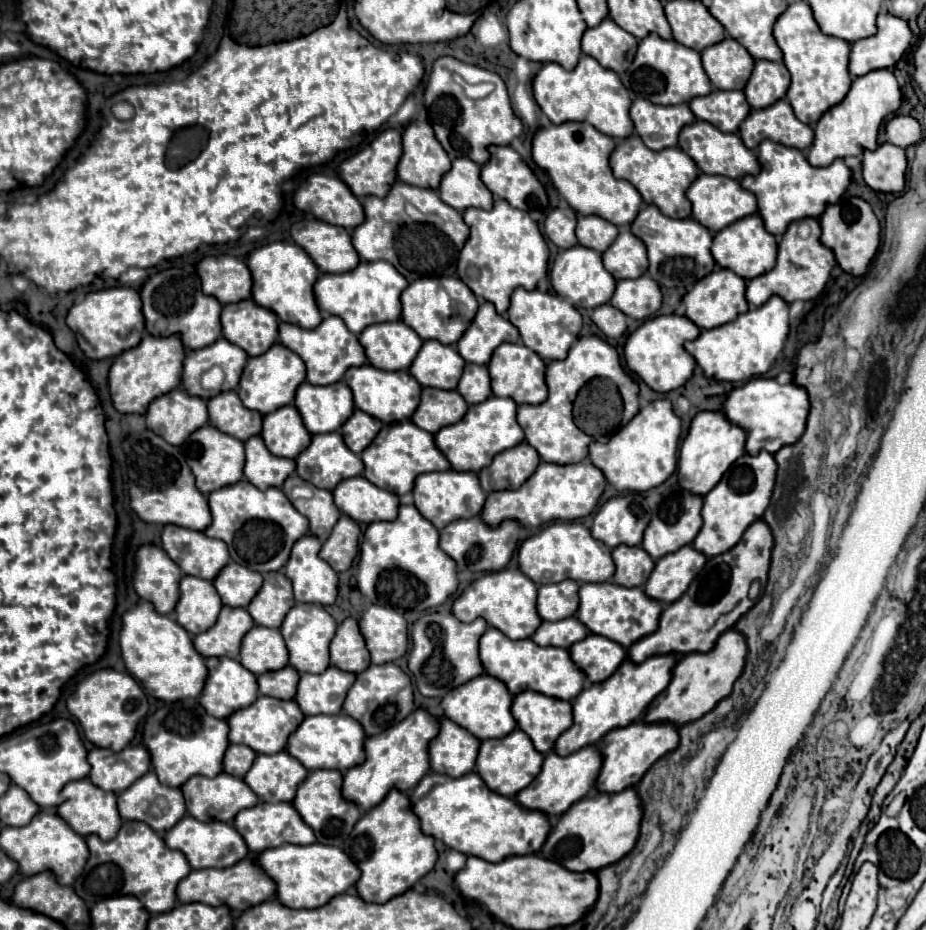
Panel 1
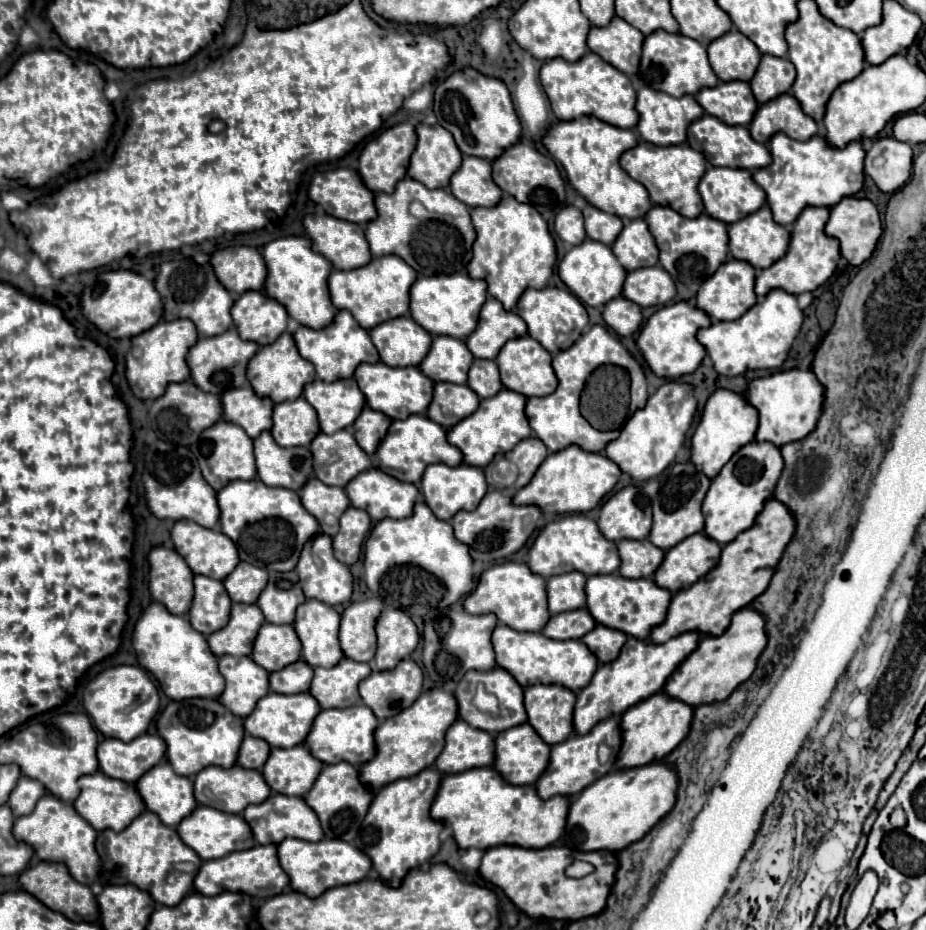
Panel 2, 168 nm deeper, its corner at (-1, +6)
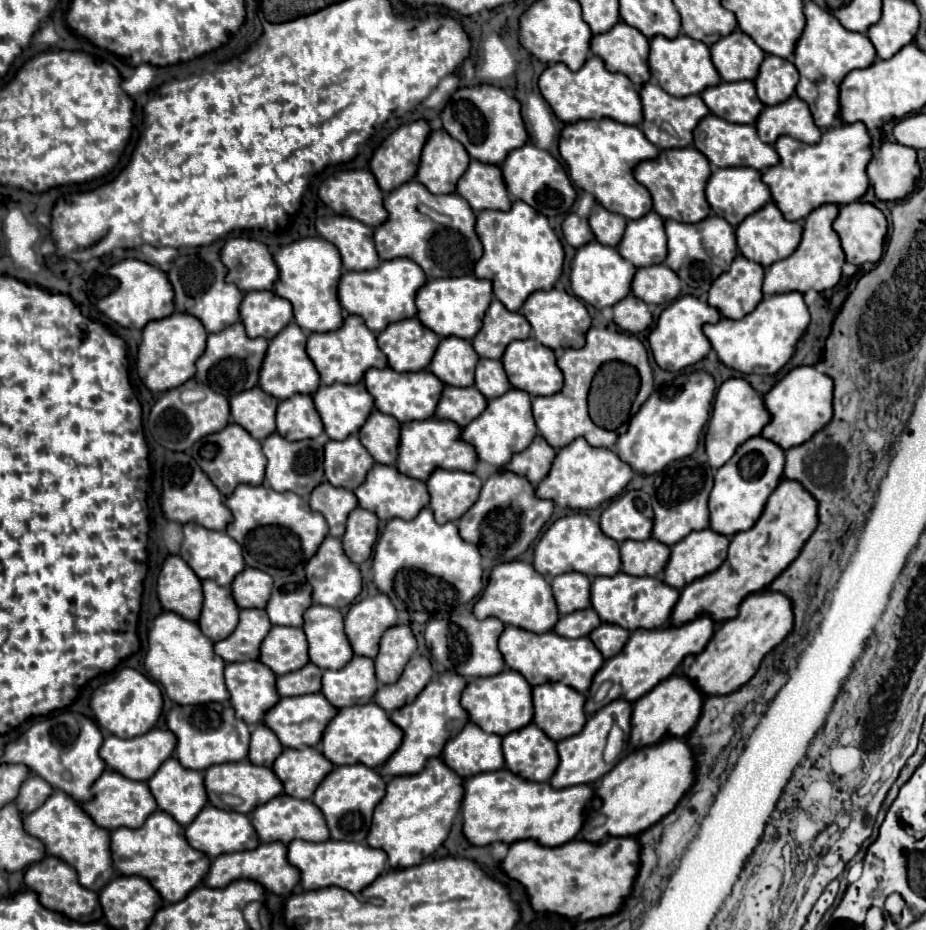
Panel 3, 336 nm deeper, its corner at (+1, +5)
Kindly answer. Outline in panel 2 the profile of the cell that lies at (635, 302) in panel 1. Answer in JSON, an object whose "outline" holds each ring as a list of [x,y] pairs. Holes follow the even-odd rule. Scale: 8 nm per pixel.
{"outline":[[[662,266],[638,268],[628,272],[622,296],[636,302],[638,306],[664,306],[676,294],[672,276]]]}

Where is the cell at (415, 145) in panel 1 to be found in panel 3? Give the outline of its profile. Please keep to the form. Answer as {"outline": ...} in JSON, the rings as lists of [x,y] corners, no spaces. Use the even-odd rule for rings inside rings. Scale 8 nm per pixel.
{"outline":[[[444,129],[432,131],[424,143],[416,179],[430,193],[454,193],[456,181],[468,169],[468,163],[470,157],[460,141],[452,139]]]}

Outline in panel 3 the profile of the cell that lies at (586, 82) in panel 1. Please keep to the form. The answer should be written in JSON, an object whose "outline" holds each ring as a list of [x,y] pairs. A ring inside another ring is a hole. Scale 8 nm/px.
{"outline":[[[596,55],[588,57],[580,71],[570,71],[564,63],[548,65],[538,79],[538,87],[548,105],[552,107],[554,115],[564,123],[602,117],[610,117],[626,125],[640,125],[642,121],[640,97],[632,81],[622,73],[610,73]]]}

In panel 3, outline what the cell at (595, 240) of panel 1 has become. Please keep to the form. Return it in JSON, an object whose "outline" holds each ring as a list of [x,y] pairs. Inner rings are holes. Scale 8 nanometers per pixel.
{"outline":[[[598,203],[592,207],[588,223],[590,223],[590,229],[592,229],[596,241],[600,241],[602,245],[610,245],[610,247],[616,247],[620,243],[622,233],[626,229],[626,219],[624,217],[606,211]]]}

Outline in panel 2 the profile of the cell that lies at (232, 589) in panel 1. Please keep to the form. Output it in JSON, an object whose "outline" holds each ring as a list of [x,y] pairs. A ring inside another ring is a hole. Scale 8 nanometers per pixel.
{"outline":[[[240,562],[236,570],[224,580],[224,586],[232,602],[242,602],[242,604],[256,604],[266,584],[268,584],[268,572],[264,568],[246,562]]]}

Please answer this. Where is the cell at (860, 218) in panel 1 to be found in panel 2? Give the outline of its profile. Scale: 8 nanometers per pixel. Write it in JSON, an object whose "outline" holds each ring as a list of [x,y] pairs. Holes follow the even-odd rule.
{"outline":[[[848,196],[848,198],[842,198],[836,206],[832,206],[830,220],[826,224],[826,232],[828,232],[828,236],[834,236],[834,238],[840,240],[842,256],[852,266],[860,266],[860,264],[864,264],[872,256],[872,252],[874,252],[874,248],[878,244],[878,238],[882,236],[880,214],[878,214],[876,206],[870,200]]]}

